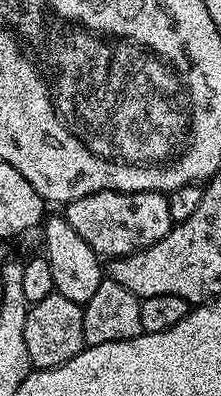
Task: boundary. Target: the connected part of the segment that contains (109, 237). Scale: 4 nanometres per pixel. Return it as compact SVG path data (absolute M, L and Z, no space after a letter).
M100 191L64 204L63 217L97 255L112 261L163 241L175 226L168 194L159 191Z

